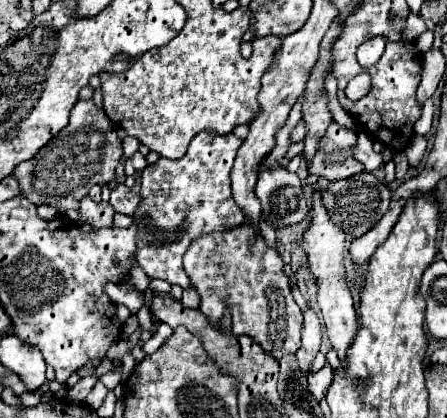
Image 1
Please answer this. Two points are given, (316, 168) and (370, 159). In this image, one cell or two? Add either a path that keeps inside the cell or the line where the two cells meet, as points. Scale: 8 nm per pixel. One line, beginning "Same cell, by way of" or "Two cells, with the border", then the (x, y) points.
Two cells, with the border (357, 131), (357, 141), (354, 149), (354, 159), (356, 159), (356, 161), (360, 161), (360, 163), (364, 165), (365, 170)

